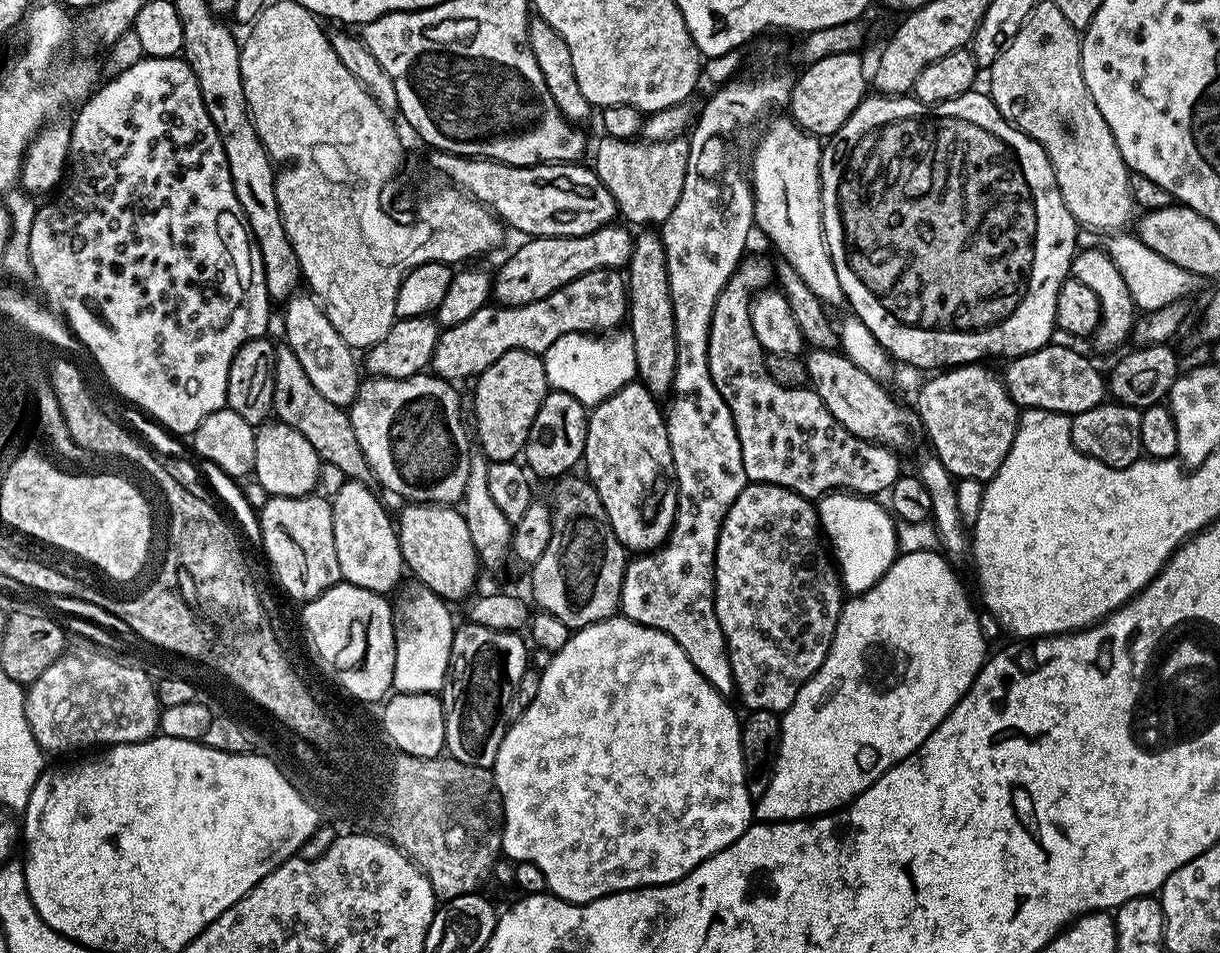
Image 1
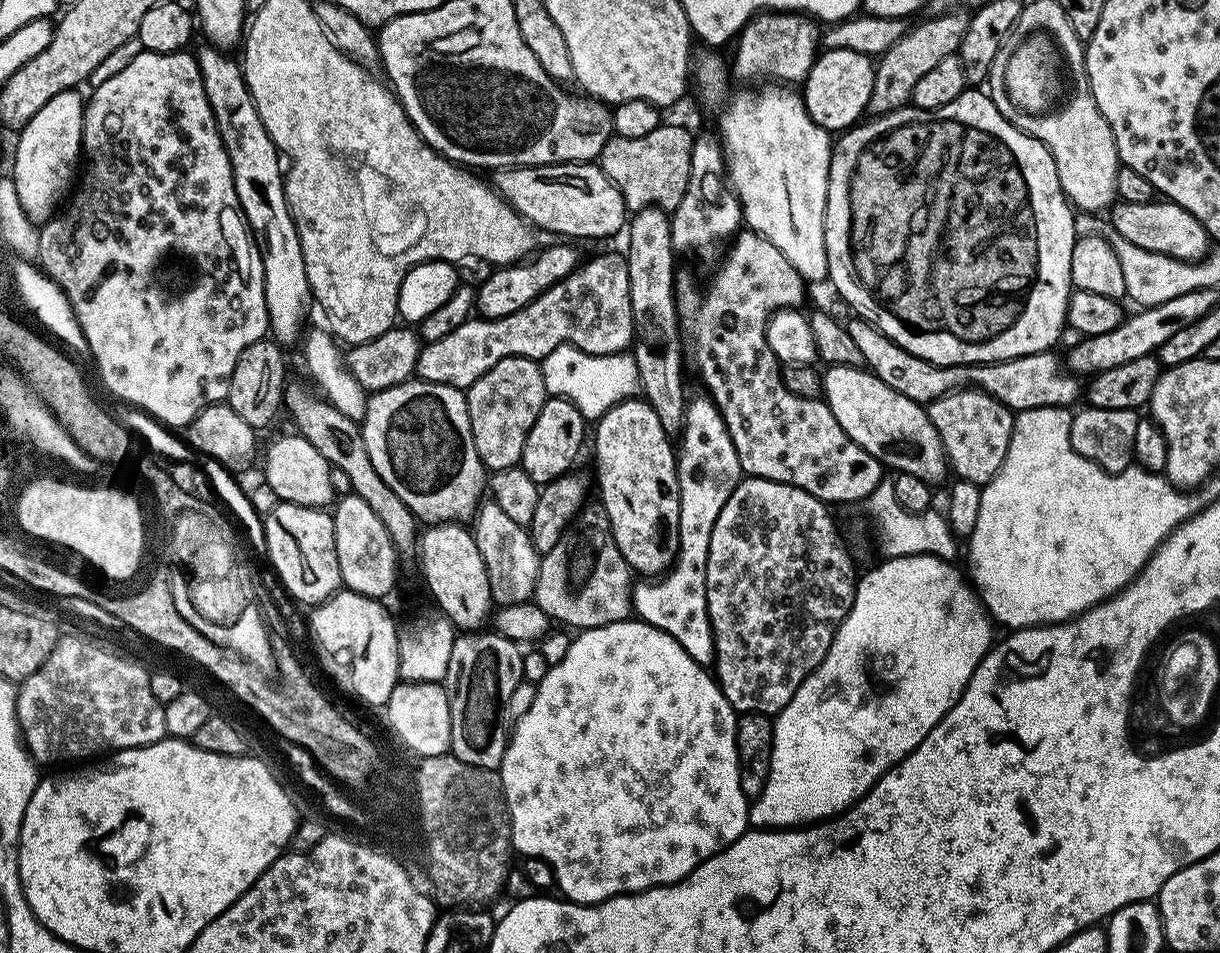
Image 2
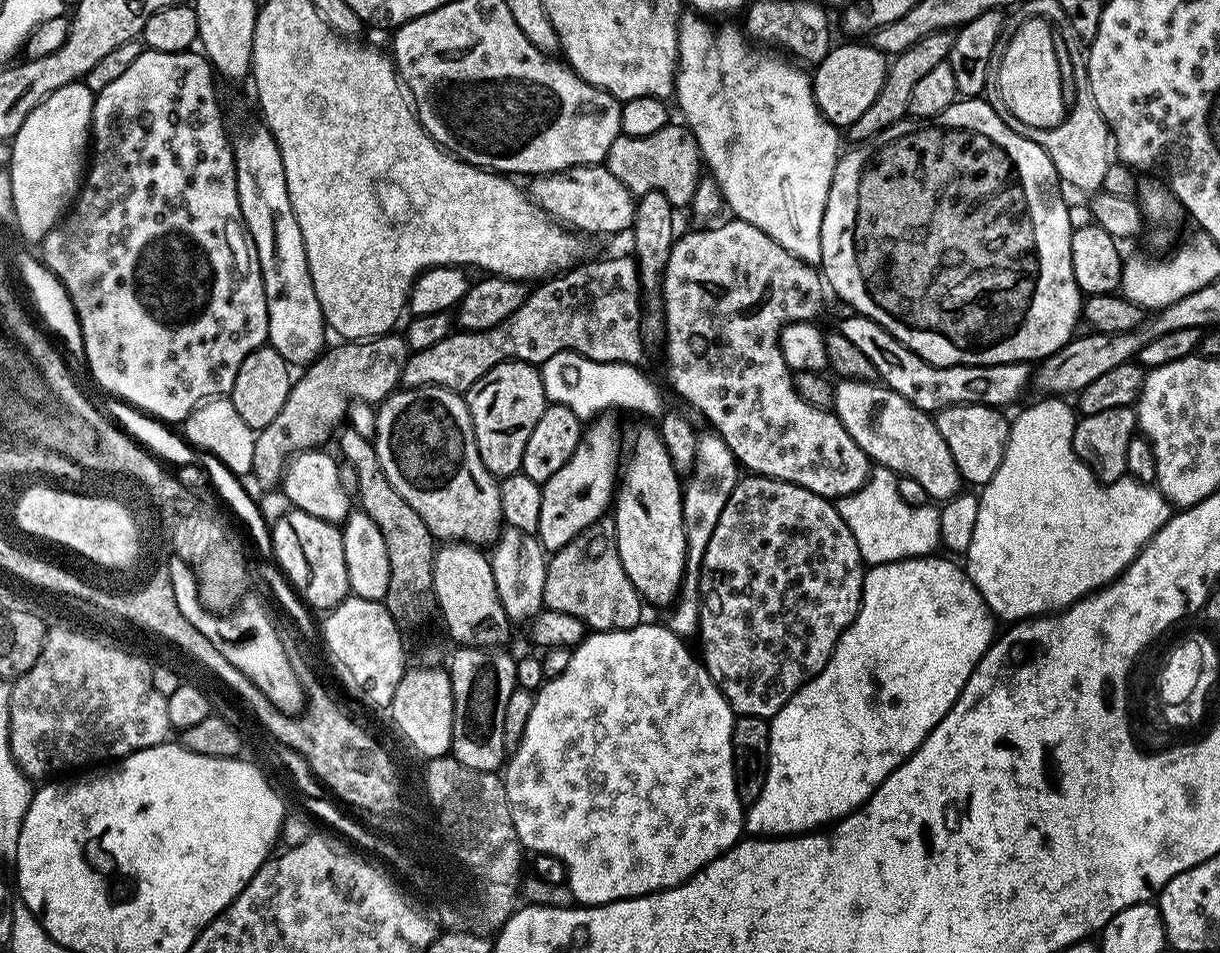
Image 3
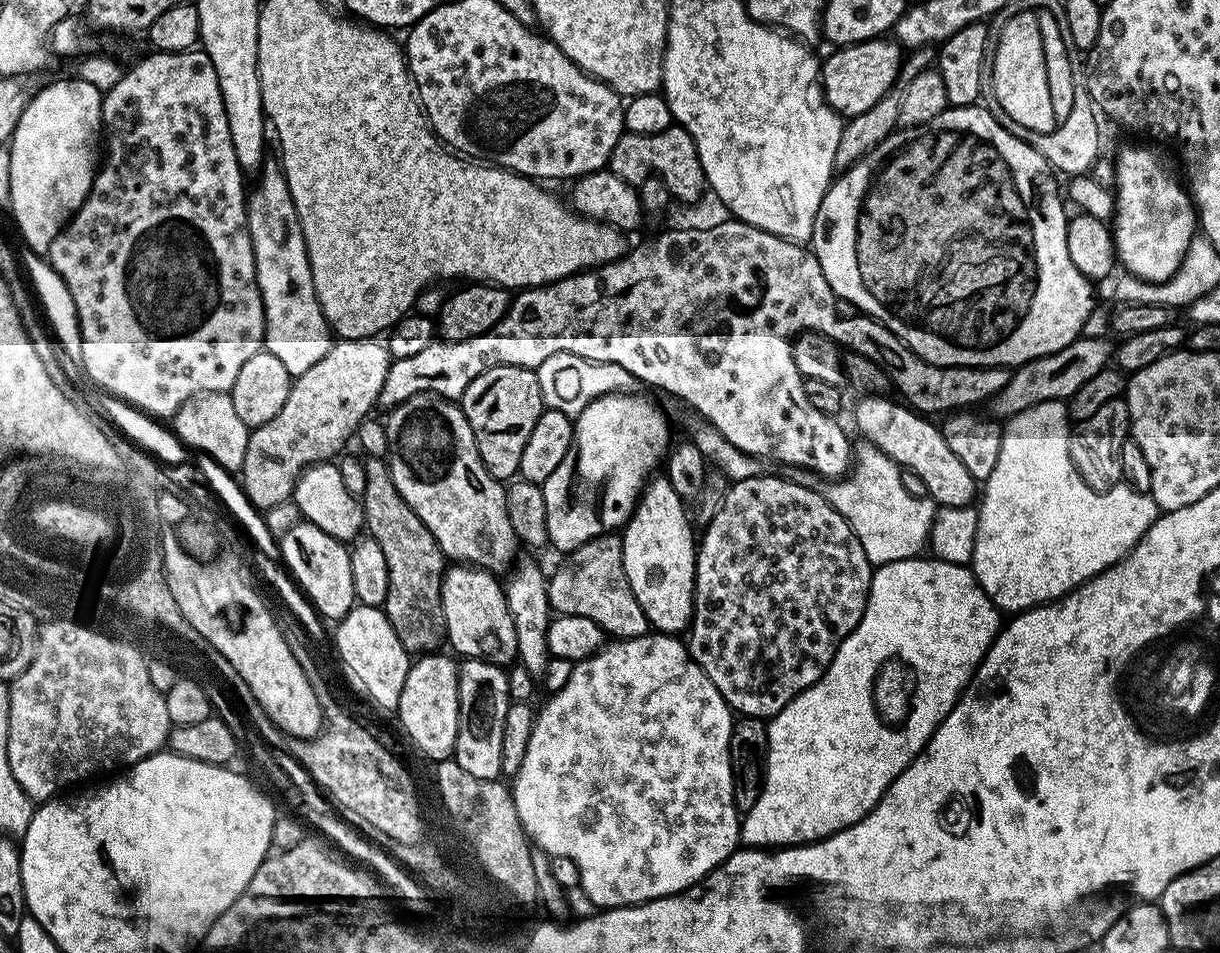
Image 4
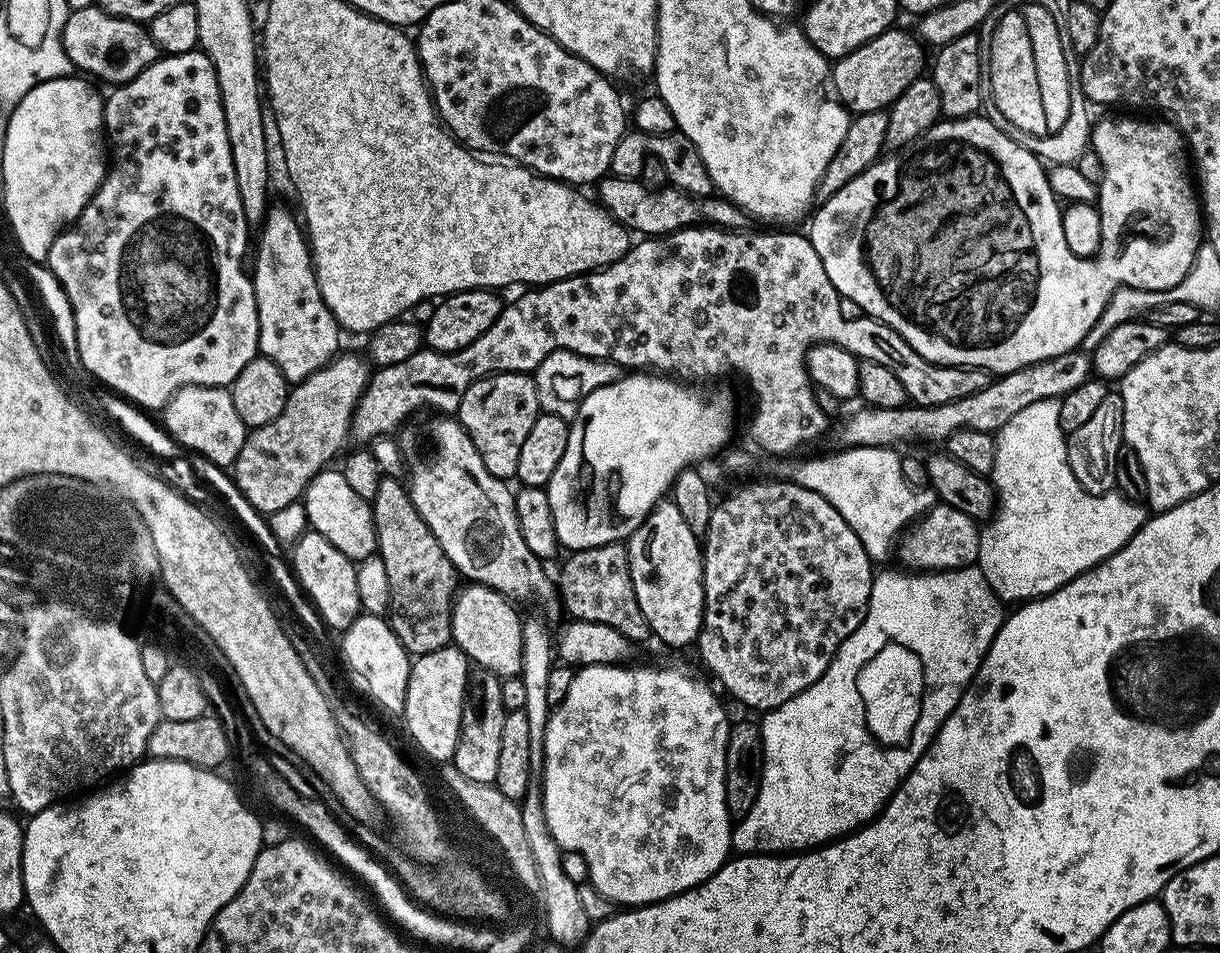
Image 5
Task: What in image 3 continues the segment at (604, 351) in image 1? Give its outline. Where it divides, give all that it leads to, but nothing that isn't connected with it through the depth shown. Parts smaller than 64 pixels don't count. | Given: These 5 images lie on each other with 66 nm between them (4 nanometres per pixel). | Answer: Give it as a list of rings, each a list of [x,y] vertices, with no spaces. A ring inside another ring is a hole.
[[[559,352],[544,361],[540,368],[540,377],[544,393],[549,402],[561,404],[571,410],[575,416],[581,418],[604,414],[608,404],[604,400],[620,400],[624,408],[637,408],[644,412],[656,400],[656,388],[640,373],[641,369],[635,364],[607,364],[582,356],[579,352]],[[596,392],[602,399],[596,404]]]

